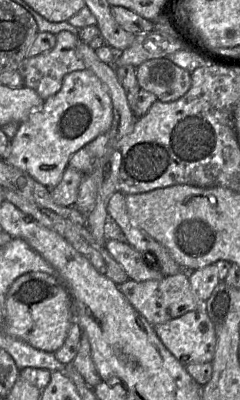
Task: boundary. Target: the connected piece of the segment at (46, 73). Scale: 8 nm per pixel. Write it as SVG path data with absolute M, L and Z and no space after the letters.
M64 30L56 35L53 49L26 57L17 70L24 86L35 90L43 100L59 92L67 74L86 69L77 45L78 36Z

